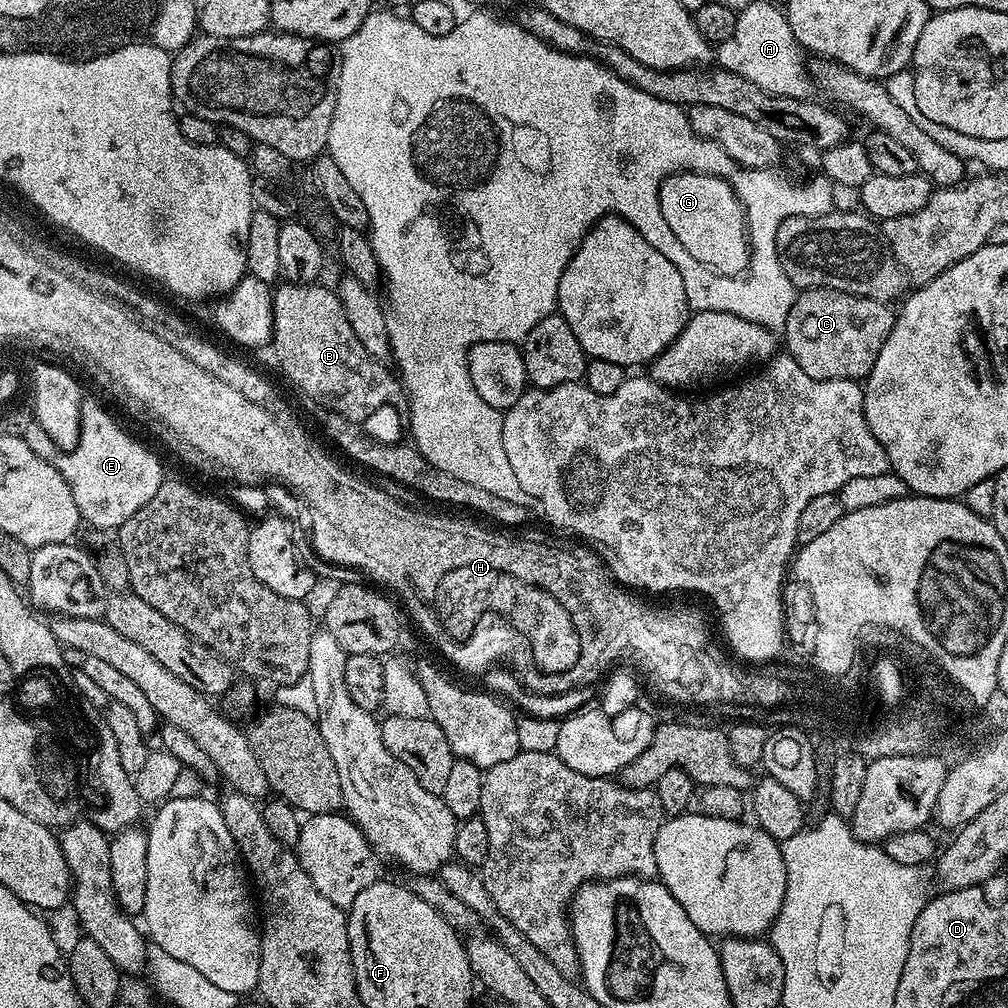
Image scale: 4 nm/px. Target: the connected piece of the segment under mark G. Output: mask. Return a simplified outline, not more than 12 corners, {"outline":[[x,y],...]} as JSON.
{"outline":[[667,176],[659,206],[698,262],[750,262],[747,219],[727,180]]}

